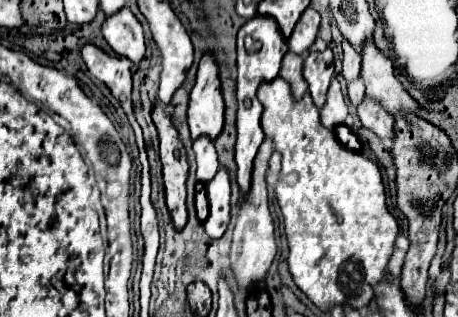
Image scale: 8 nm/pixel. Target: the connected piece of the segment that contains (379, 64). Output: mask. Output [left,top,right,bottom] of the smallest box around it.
[360,39,418,117]

